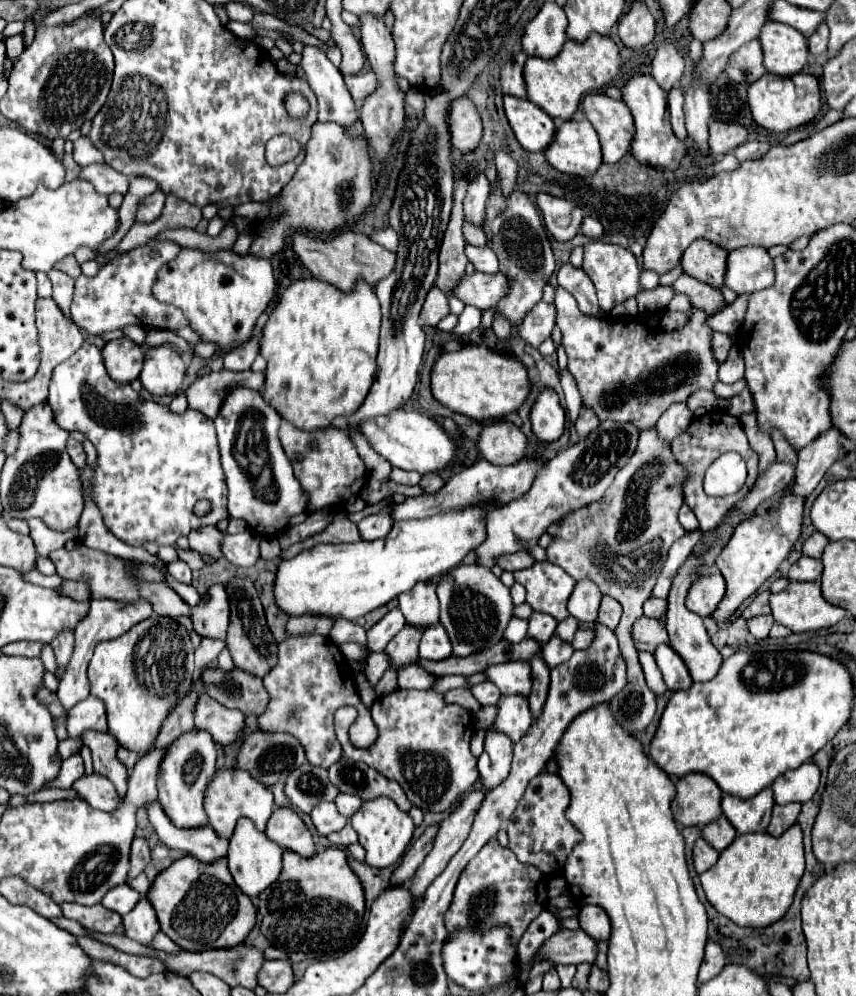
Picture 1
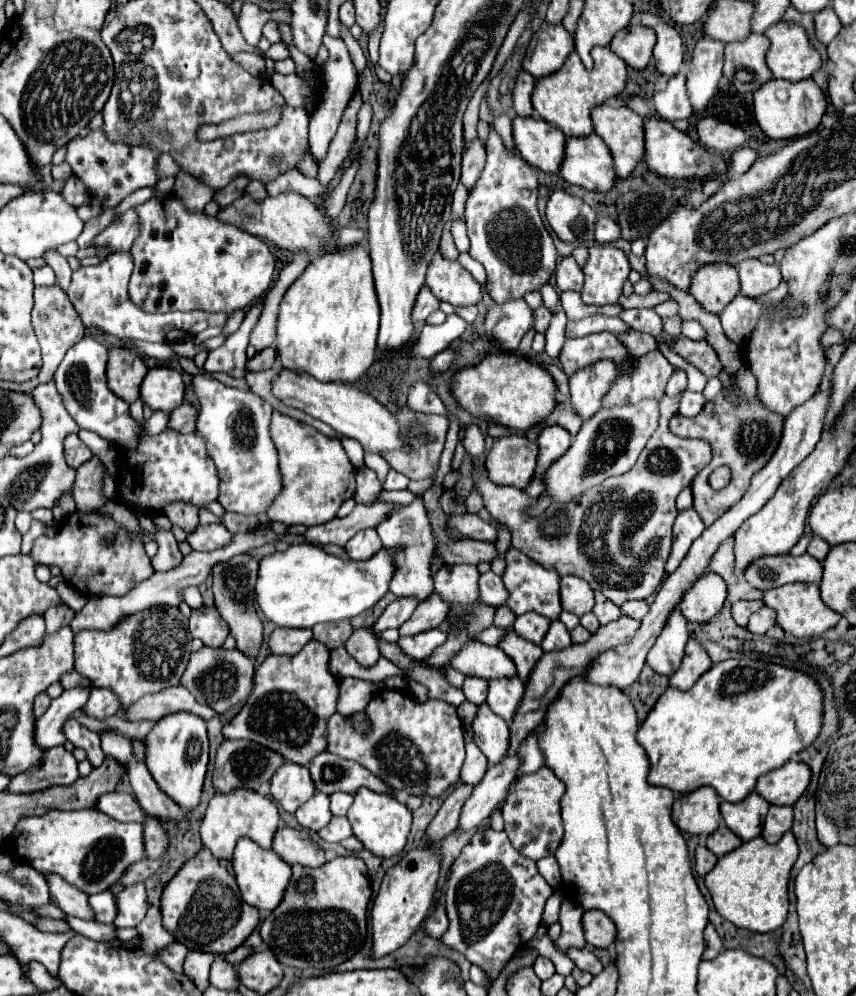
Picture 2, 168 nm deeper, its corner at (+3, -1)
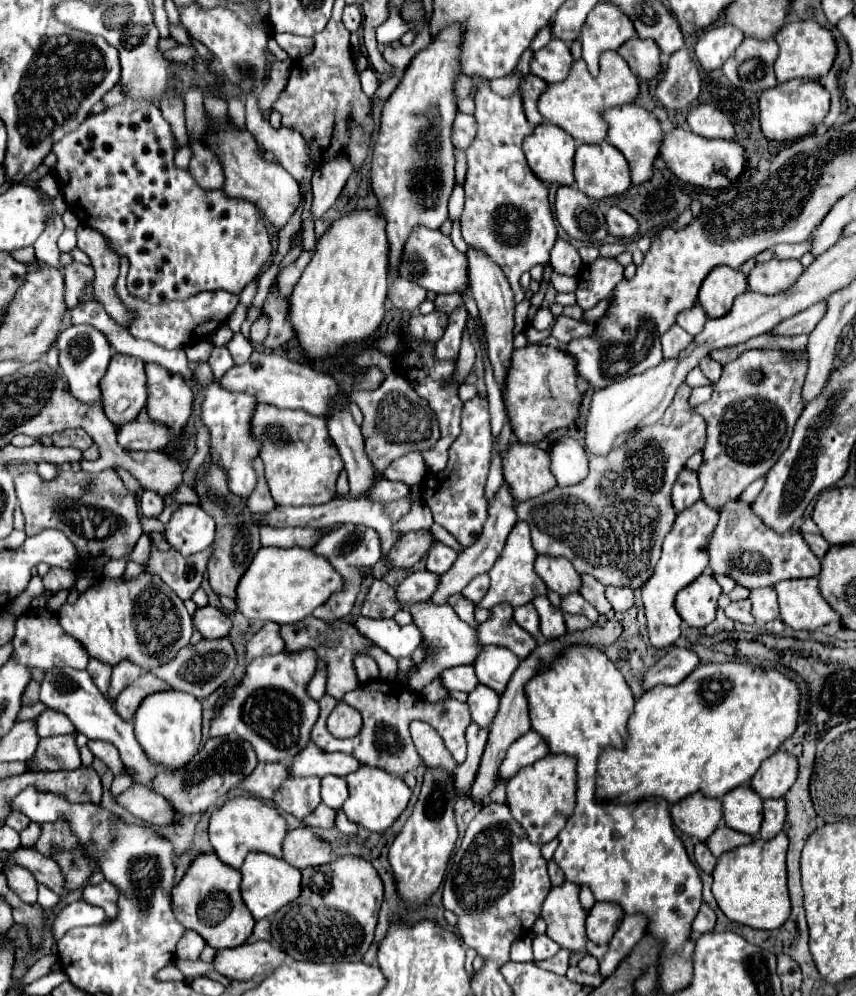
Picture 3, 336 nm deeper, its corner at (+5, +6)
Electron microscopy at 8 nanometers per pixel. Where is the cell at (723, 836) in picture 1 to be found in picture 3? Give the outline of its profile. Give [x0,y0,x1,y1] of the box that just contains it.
[706,825,754,857]

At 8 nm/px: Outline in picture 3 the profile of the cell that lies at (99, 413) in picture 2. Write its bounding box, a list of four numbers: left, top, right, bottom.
[58,325,114,403]

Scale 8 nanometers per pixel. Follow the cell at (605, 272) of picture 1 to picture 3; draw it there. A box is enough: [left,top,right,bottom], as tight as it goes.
[576,257,624,309]

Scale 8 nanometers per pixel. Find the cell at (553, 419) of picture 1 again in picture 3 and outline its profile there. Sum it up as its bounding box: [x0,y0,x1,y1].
[550,437,588,485]

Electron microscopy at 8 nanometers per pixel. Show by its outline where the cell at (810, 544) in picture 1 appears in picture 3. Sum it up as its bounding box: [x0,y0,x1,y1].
[804,533,828,557]

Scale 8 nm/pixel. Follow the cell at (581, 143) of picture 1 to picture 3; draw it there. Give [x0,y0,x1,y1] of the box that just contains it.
[574,143,632,199]

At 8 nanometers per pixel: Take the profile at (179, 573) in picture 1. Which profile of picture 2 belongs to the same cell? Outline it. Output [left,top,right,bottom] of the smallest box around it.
[151,530,182,572]

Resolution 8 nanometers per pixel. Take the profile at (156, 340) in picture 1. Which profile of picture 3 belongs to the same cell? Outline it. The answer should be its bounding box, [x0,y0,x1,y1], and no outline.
[212,325,232,347]

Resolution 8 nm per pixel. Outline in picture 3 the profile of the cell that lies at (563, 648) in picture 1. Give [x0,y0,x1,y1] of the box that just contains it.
[532,595,566,639]

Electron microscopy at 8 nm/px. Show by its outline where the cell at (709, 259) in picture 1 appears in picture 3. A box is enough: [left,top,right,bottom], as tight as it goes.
[700,265,748,319]

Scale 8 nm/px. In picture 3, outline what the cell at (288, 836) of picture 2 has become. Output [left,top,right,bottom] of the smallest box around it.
[284,827,332,869]

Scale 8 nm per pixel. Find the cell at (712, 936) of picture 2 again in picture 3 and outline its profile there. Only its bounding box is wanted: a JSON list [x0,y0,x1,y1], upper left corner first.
[692,901,716,935]

